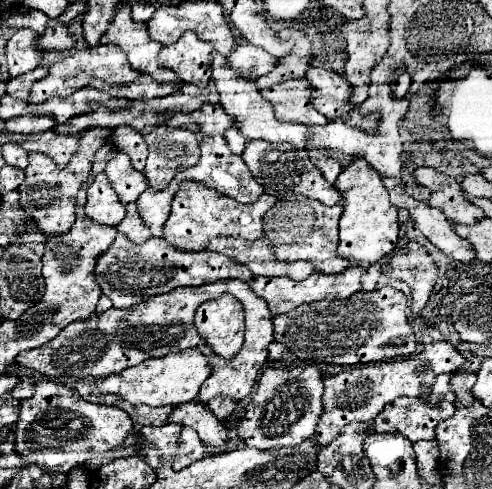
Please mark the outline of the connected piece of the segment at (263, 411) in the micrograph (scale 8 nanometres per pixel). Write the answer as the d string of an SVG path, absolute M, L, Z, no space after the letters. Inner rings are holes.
M316 365L306 367L266 367L260 375L258 389L250 397L244 417L236 431L250 447L270 449L298 445L314 435L322 411L322 371Z

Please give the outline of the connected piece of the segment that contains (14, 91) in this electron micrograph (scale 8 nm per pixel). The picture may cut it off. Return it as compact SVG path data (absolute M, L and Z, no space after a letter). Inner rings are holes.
M39 66L28 73L12 78L7 83L6 93L15 98L26 100L30 94L30 87L32 87L35 81L45 77L47 73L47 68Z

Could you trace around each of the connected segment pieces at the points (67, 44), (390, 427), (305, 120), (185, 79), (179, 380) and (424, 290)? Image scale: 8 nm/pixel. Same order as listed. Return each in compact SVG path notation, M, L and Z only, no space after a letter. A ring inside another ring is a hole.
M50 19L46 33L38 37L38 45L42 51L70 51L74 37L70 35L68 27L58 23L56 19Z
M444 373L438 375L434 385L432 385L432 395L428 399L420 399L420 397L400 397L396 401L392 401L388 407L384 407L384 411L372 421L372 425L376 427L376 433L402 433L404 437L408 437L412 443L420 441L420 439L436 439L436 425L444 419L448 419L454 413L454 403L456 403L456 395L452 391L450 385L452 373Z
M288 79L276 83L274 87L260 91L264 99L274 103L276 119L302 123L302 125L322 125L326 123L312 103L312 85L306 79Z
M186 31L174 45L162 47L158 63L170 67L182 83L194 83L206 87L212 75L212 43L200 41L192 31Z
M198 347L178 353L168 353L162 359L148 359L136 367L124 369L120 375L110 375L104 379L96 379L96 387L104 393L114 393L122 399L126 399L132 405L150 405L150 407L164 407L172 405L178 407L182 403L188 403L196 399L202 383L210 375L208 359L202 355Z
M410 241L406 243L404 249L396 249L390 255L390 263L382 265L382 273L392 279L406 281L412 289L412 311L418 315L434 289L436 277L438 277L438 267L434 259L428 255L428 251L416 243Z

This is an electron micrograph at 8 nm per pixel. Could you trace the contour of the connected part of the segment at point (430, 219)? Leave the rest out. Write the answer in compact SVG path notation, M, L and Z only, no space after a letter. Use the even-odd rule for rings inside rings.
M400 185L390 189L390 201L402 209L408 211L412 221L418 225L418 229L448 257L452 257L458 263L472 263L476 261L476 251L468 239L462 239L456 235L452 223L446 219L446 215L440 209L428 207L426 203L420 203L412 199Z

